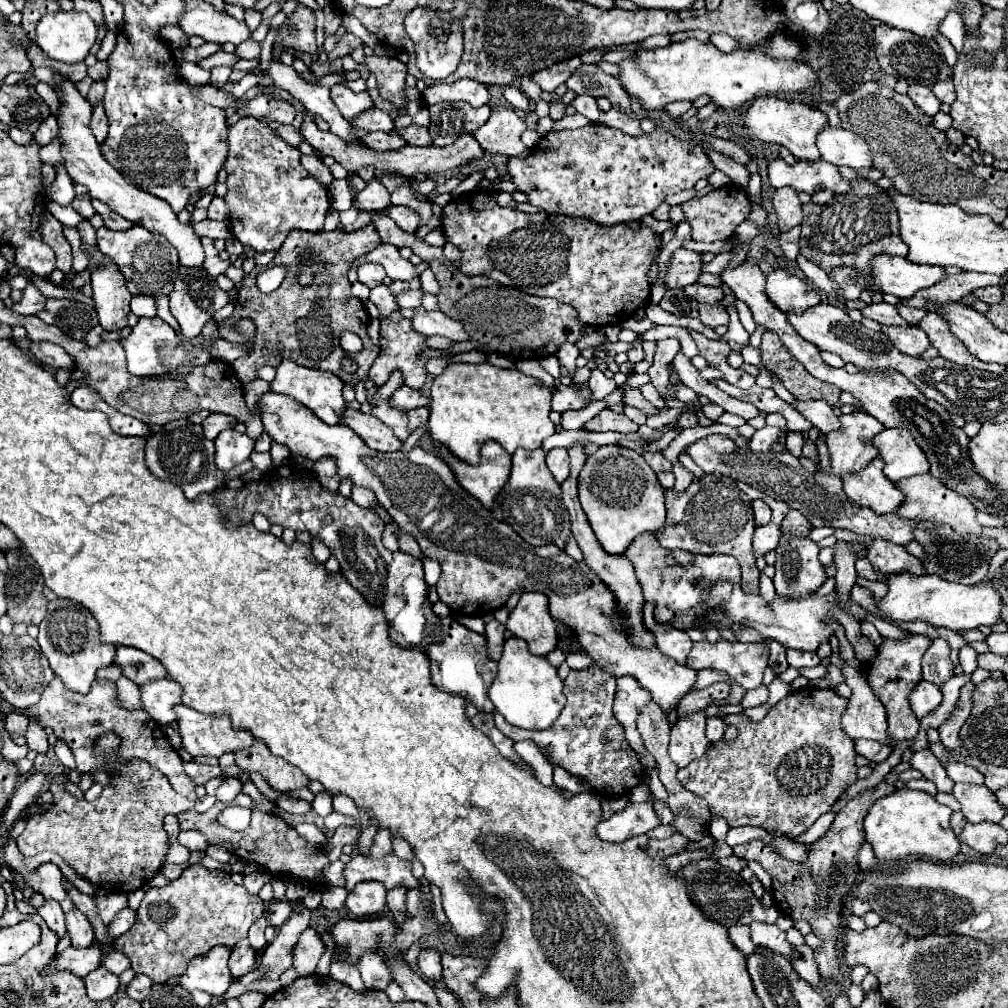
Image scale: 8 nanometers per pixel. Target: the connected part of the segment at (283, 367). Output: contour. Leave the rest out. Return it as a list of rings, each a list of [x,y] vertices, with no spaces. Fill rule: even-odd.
[[[292,360],[280,362],[278,368],[276,368],[276,378],[270,382],[272,392],[294,398],[296,402],[310,408],[326,424],[338,424],[340,422],[340,412],[346,408],[346,402],[342,398],[342,388],[344,388],[344,384],[336,374],[304,368],[304,366],[298,366],[296,362],[292,362]]]

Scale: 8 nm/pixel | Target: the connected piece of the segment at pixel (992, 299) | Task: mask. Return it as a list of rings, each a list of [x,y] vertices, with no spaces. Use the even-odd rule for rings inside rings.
[[[986,286],[986,288],[978,288],[974,290],[976,298],[986,302],[986,304],[996,304],[1002,298],[1002,286]]]

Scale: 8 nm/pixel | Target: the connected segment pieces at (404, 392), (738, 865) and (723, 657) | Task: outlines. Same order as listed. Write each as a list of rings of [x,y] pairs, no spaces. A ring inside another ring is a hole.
[[[402,386],[398,388],[392,398],[390,404],[398,410],[412,410],[412,408],[420,408],[420,406],[428,406],[430,404],[430,396],[422,394],[420,390],[412,390],[410,386]]]
[[[728,856],[728,858],[720,858],[718,860],[724,868],[728,868],[728,870],[732,870],[732,872],[740,872],[744,866],[746,866],[746,860],[744,858],[738,858],[738,856]]]
[[[720,640],[716,644],[710,644],[710,642],[694,642],[690,654],[688,654],[688,662],[686,662],[688,668],[694,668],[694,670],[704,670],[704,668],[710,668],[710,670],[720,670],[720,672],[726,672],[730,674],[744,690],[752,690],[752,688],[758,688],[762,684],[762,674],[764,674],[764,668],[768,666],[768,646],[766,644],[742,644],[742,642],[726,642],[726,640]]]

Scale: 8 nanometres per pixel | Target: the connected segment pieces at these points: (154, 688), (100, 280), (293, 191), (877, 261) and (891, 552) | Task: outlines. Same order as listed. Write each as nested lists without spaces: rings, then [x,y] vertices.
[[[162,678],[160,682],[148,682],[148,686],[140,686],[140,702],[158,724],[170,724],[176,720],[172,708],[180,704],[180,696],[180,684],[170,678]]]
[[[84,246],[82,250],[90,258],[92,270],[92,300],[96,304],[96,314],[104,330],[118,330],[126,326],[126,318],[130,314],[130,298],[132,294],[126,288],[124,276],[120,274],[116,262],[106,254],[100,254],[98,246]]]
[[[242,118],[228,128],[228,172],[226,204],[230,208],[230,230],[256,252],[278,250],[290,230],[318,232],[330,210],[326,186],[314,180],[300,164],[302,152],[286,144],[270,126],[256,118]]]
[[[880,254],[872,260],[870,272],[870,280],[874,284],[880,284],[882,292],[896,294],[898,298],[910,298],[912,294],[930,288],[944,278],[946,276],[942,266],[914,264],[906,258],[890,258],[886,254]]]
[[[874,538],[870,544],[866,544],[866,558],[872,564],[872,568],[882,574],[896,574],[904,570],[916,576],[924,574],[916,556],[908,554],[902,546],[884,542],[882,538]]]

